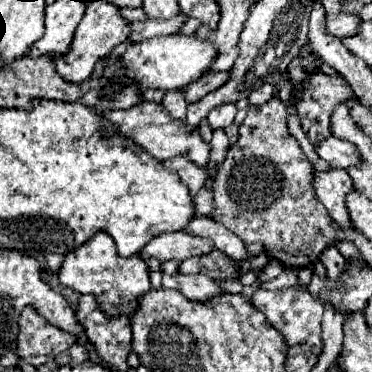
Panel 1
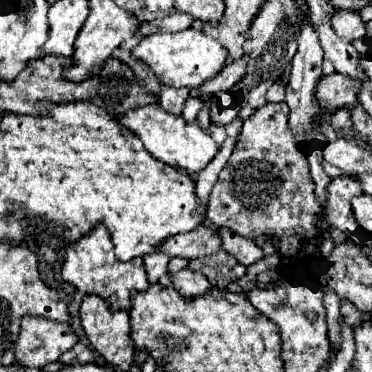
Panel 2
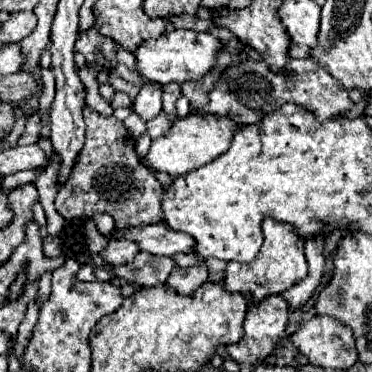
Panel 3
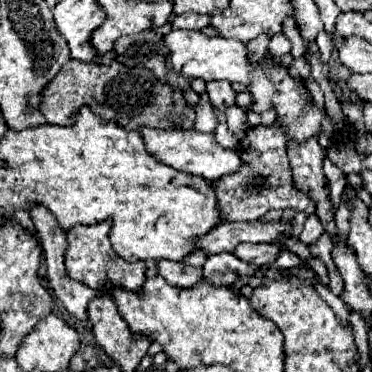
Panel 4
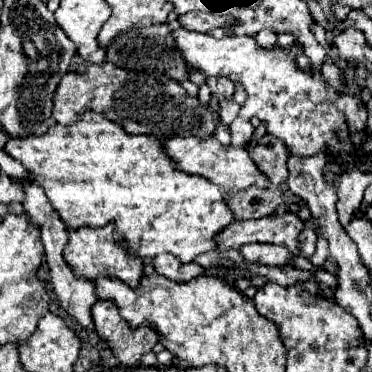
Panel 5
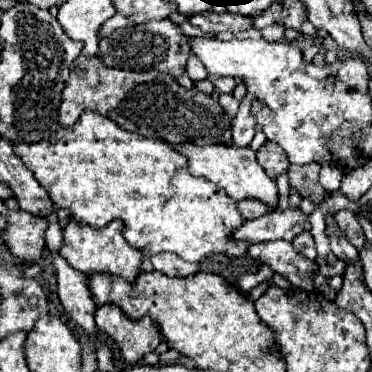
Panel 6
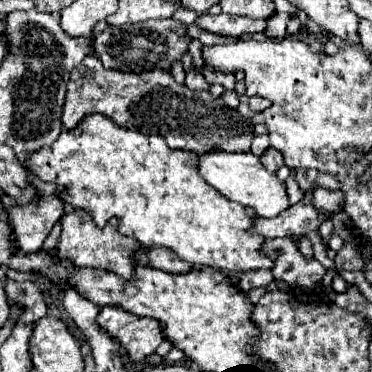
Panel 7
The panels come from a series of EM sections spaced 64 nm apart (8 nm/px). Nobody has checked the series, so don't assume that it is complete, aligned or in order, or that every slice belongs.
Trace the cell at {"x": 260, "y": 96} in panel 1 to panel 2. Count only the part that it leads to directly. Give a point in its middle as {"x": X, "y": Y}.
{"x": 257, "y": 98}

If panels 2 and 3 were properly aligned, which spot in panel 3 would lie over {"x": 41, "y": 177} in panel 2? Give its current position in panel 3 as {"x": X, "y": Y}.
{"x": 330, "y": 177}

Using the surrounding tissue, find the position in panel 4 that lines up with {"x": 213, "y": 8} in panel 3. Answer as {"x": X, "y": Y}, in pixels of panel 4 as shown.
{"x": 158, "y": 8}

